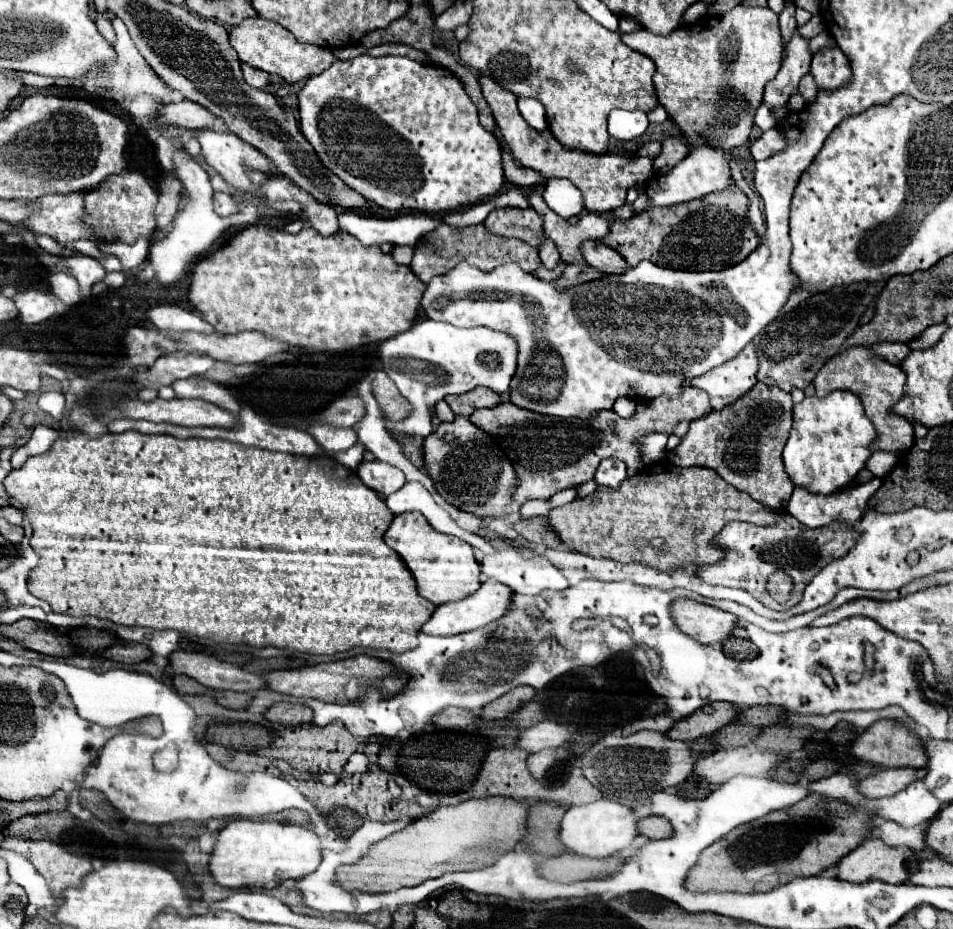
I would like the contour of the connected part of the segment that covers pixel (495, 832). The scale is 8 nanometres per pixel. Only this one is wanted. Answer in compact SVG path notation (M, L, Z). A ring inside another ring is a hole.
M483 798L483 800L467 800L457 806L439 806L431 814L411 822L403 830L375 842L359 862L349 866L339 866L335 874L335 882L347 892L391 892L403 886L415 886L429 878L439 878L445 872L463 872L463 870L479 870L491 866L499 856L511 852L515 844L525 836L525 818L527 818L527 804L517 802L511 798Z

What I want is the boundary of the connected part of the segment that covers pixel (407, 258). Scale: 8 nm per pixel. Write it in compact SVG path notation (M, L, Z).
M395 246L391 254L393 254L395 262L407 266L407 264L411 262L411 258L413 258L413 248L411 248L411 246Z

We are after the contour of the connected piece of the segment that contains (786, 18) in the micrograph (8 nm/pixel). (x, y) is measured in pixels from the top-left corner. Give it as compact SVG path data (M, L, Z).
M787 4L785 10L779 16L779 30L781 30L781 36L783 36L783 46L787 46L787 42L791 40L791 36L795 32L795 28L797 28L795 6L793 4Z

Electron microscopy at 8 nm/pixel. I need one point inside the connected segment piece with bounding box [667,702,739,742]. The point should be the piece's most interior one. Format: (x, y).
(706, 720)

